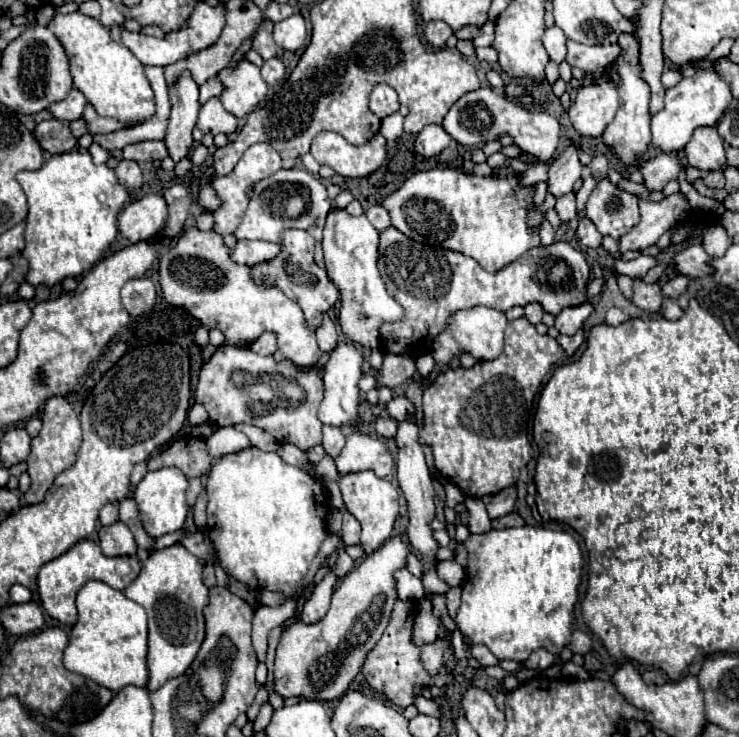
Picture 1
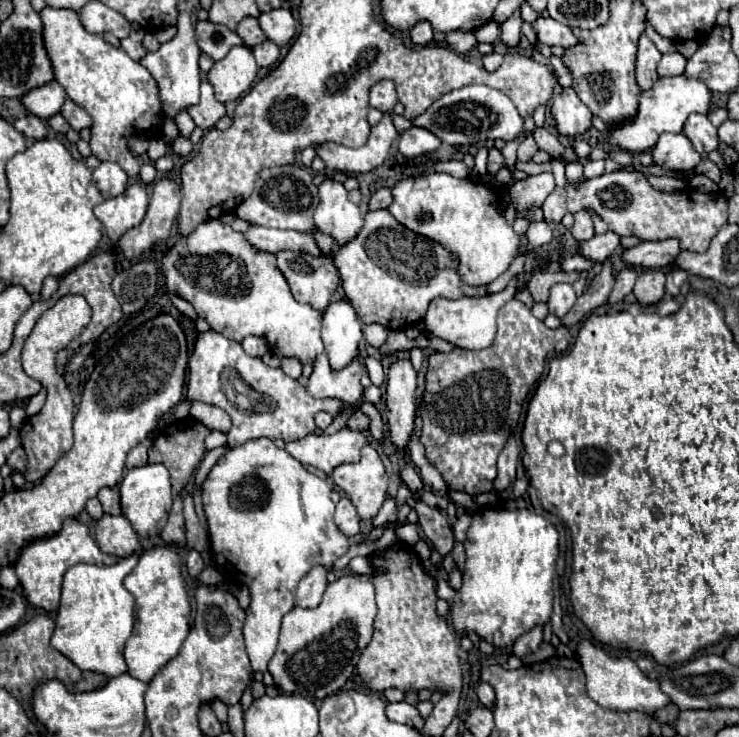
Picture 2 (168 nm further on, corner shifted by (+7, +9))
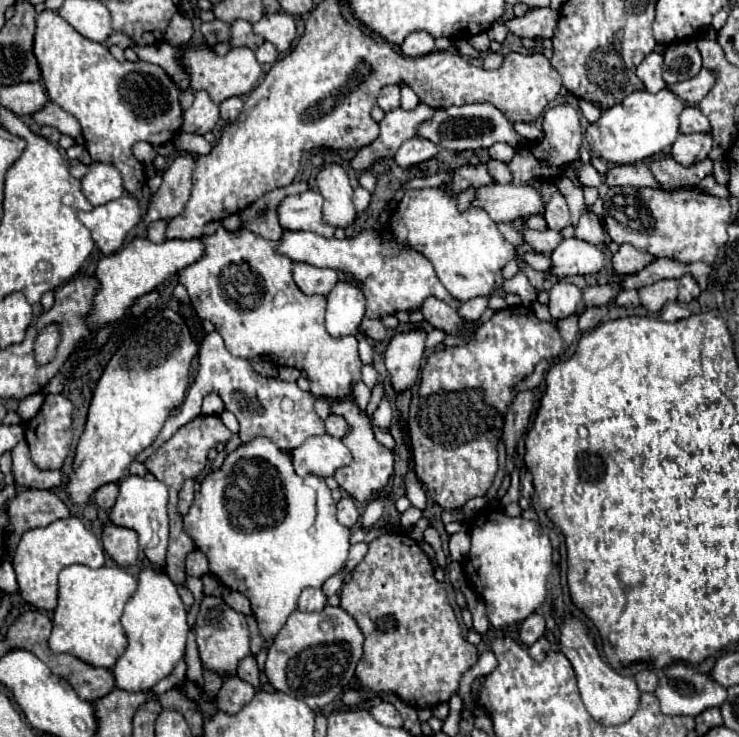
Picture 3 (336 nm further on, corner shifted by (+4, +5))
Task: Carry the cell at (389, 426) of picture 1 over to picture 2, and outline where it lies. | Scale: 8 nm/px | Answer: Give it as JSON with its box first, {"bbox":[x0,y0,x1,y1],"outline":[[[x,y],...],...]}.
{"bbox":[347,411,371,431],"outline":[[[355,411],[355,413],[349,417],[347,427],[353,429],[353,431],[367,431],[367,429],[369,429],[369,423],[371,423],[371,419],[369,419],[363,411]]]}

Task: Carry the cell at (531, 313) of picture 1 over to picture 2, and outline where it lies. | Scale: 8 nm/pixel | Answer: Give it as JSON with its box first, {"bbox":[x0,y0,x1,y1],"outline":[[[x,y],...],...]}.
{"bbox":[527,271,577,303],"outline":[[[535,271],[531,279],[527,281],[527,289],[535,303],[545,303],[549,289],[557,283],[573,283],[577,279],[577,273],[565,273],[565,271]]]}

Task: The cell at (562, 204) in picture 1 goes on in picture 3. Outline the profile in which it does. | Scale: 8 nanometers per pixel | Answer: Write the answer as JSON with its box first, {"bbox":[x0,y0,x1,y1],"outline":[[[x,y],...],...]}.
{"bbox":[544,193,570,231],"outline":[[[556,193],[546,205],[544,217],[548,221],[548,229],[554,229],[554,231],[562,231],[564,227],[570,225],[570,211],[568,211],[566,199],[560,193]]]}

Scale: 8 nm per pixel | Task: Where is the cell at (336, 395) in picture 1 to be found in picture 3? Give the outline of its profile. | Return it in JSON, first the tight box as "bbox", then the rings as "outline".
{"bbox":[326,281,366,335],"outline":[[[338,281],[328,295],[326,329],[330,335],[356,335],[366,311],[366,297],[354,281]]]}

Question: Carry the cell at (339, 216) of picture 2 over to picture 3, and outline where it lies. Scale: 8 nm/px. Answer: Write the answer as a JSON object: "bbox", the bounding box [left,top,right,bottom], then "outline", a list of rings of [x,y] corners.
{"bbox":[316,163,356,227],"outline":[[[340,163],[322,165],[316,185],[324,197],[324,221],[334,227],[348,227],[356,217],[356,209],[352,205],[352,185],[346,169]]]}

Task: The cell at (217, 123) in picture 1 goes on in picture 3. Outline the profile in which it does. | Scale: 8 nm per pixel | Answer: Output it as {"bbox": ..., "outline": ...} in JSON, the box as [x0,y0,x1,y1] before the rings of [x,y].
{"bbox":[182,91,220,135],"outline":[[[196,91],[196,99],[194,99],[192,107],[188,107],[184,111],[182,131],[204,135],[204,133],[214,129],[218,119],[220,119],[218,105],[208,97],[206,91]]]}

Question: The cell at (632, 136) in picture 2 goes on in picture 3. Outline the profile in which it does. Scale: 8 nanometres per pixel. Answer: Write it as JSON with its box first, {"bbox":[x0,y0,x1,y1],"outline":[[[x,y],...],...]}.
{"bbox":[584,89,686,165],"outline":[[[662,89],[656,95],[648,91],[636,91],[630,93],[622,103],[602,111],[600,119],[586,127],[584,137],[594,157],[600,157],[614,165],[640,163],[660,153],[666,153],[672,147],[674,139],[680,133],[678,115],[684,107],[686,105],[680,99],[676,99],[676,95],[668,89]]]}

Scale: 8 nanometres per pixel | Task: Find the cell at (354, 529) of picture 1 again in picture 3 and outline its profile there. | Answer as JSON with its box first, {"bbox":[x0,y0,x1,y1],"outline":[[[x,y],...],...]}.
{"bbox":[338,495,360,527],"outline":[[[344,495],[340,501],[338,501],[338,523],[342,523],[344,527],[356,527],[360,519],[360,513],[358,513],[358,507],[354,503],[352,497]]]}

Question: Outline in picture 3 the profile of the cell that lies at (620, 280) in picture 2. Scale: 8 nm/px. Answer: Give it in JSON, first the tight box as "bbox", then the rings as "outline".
{"bbox":[578,307,608,333],"outline":[[[588,307],[586,313],[580,315],[580,319],[578,319],[578,327],[580,327],[580,331],[584,333],[584,331],[594,329],[594,327],[604,319],[606,313],[608,313],[606,307]]]}

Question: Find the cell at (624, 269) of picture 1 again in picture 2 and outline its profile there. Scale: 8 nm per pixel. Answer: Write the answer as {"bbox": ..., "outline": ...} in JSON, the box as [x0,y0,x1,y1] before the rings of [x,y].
{"bbox":[561,255,595,271],"outline":[[[575,255],[575,257],[563,257],[561,259],[561,267],[565,271],[589,271],[595,263],[591,263],[591,259],[587,257],[581,257],[581,255]]]}

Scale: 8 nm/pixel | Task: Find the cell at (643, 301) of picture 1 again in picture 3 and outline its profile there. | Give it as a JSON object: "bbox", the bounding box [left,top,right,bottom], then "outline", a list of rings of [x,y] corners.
{"bbox":[638,279,678,313],"outline":[[[660,279],[658,283],[642,287],[638,293],[640,293],[640,303],[648,311],[658,313],[664,307],[664,303],[674,301],[678,297],[678,279]]]}

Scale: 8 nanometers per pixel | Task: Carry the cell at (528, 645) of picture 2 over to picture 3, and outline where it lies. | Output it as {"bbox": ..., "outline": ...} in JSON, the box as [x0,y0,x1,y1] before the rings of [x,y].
{"bbox":[520,613,546,647],"outline":[[[534,613],[534,615],[526,617],[522,621],[522,625],[520,625],[520,641],[530,647],[532,643],[536,643],[544,635],[544,629],[546,629],[544,615],[542,613]]]}

